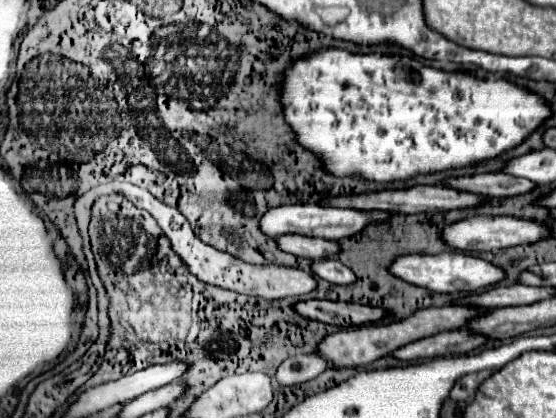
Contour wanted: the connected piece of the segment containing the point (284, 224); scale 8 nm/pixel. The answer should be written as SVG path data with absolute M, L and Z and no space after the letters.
M277 206L277 208L269 208L269 212L265 212L265 216L261 216L259 224L261 224L261 232L265 232L265 236L275 238L281 234L303 234L303 236L319 236L325 240L339 240L345 236L353 236L357 232L361 232L369 222L373 220L385 220L389 216L389 212L359 212L359 210L349 210L349 208L321 208L321 206Z

